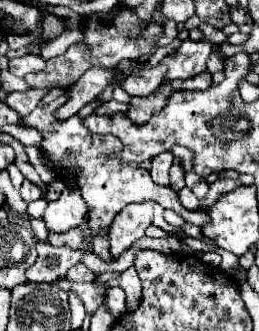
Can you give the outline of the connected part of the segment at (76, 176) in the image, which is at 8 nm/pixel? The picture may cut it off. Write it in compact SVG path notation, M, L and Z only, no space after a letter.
M62 95L46 107L36 107L24 119L24 123L30 127L36 127L44 135L40 149L42 149L42 155L46 159L46 165L50 165L60 175L60 179L64 179L70 185L76 185L82 191L82 197L84 197L88 211L90 211L88 227L92 229L92 235L96 235L100 227L108 227L112 223L114 215L122 207L126 207L130 203L140 203L140 201L156 201L166 209L174 209L188 223L194 223L198 227L202 227L206 223L206 215L202 215L200 211L184 209L180 199L178 199L178 193L172 191L168 185L154 183L146 169L140 169L140 165L134 165L134 163L120 161L116 157L116 151L122 149L122 143L116 137L92 135L84 127L84 121L78 119L76 115L66 119L66 121L54 119L54 109L60 107L64 101L66 101L66 97Z

